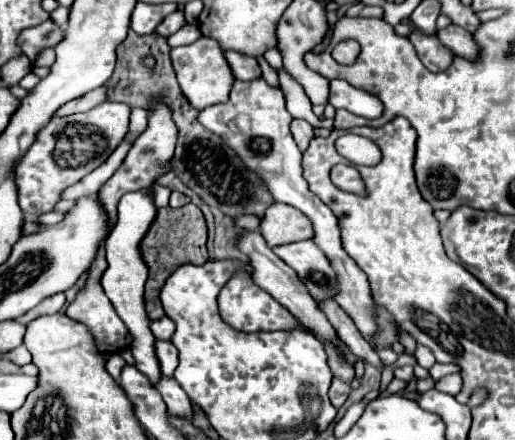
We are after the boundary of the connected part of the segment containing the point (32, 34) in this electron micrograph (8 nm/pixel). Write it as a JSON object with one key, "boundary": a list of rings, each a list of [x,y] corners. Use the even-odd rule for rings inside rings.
{"boundary":[[[47,20],[35,28],[27,28],[23,30],[23,34],[19,36],[19,46],[23,48],[25,56],[31,60],[31,64],[35,66],[37,56],[45,50],[45,48],[55,48],[59,42],[63,40],[63,30],[59,24],[55,24],[53,20]]]}

